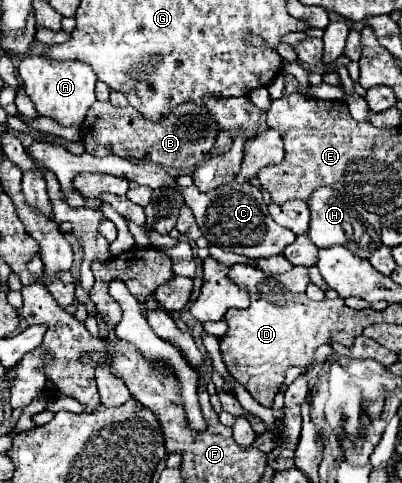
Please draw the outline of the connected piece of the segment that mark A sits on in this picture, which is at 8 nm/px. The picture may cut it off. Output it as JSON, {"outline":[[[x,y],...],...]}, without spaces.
{"outline":[[[34,43],[32,55],[28,55],[26,59],[20,61],[18,75],[22,79],[24,91],[34,101],[38,115],[50,117],[64,127],[70,127],[70,125],[80,127],[84,123],[86,111],[96,101],[94,85],[96,85],[98,79],[96,79],[92,67],[88,63],[82,63],[82,61],[54,61],[54,59],[48,59],[46,55],[42,55],[44,49],[46,49],[44,43]]]}

